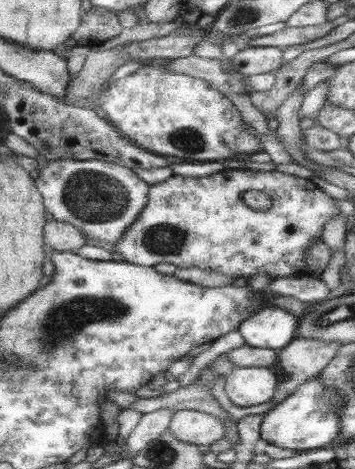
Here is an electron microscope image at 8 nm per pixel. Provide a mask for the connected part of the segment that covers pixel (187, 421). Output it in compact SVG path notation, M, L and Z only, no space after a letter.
M194 409L174 411L167 429L176 440L196 446L208 446L225 436L225 427L218 417Z

